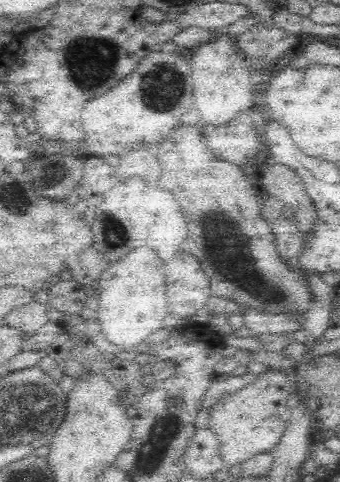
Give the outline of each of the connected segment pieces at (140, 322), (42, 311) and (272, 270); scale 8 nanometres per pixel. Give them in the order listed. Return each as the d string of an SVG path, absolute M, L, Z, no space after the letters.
M138 248L118 262L110 263L110 268L105 268L101 275L97 275L95 288L99 300L95 315L100 334L118 350L132 352L164 324L168 308L162 264L148 248Z
M33 300L30 304L20 306L20 308L16 308L14 312L10 312L10 314L4 318L4 321L8 322L13 328L18 328L18 330L22 330L25 333L42 329L45 334L44 337L46 337L51 327L46 316L47 309L48 304Z
M180 122L176 130L170 134L170 146L158 154L158 162L162 168L158 188L168 190L186 218L188 238L182 244L184 248L200 258L202 270L208 274L211 294L221 296L240 303L246 303L249 308L260 308L268 311L289 311L292 307L307 310L309 294L301 280L301 273L287 272L275 251L274 235L268 222L260 216L263 197L256 185L256 178L245 172L241 167L226 164L218 160L208 146L208 138L204 134L204 126L200 124L184 124Z

